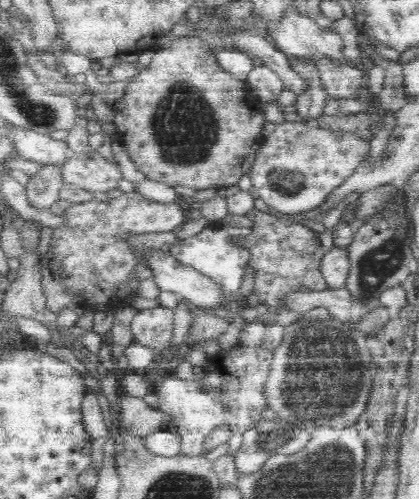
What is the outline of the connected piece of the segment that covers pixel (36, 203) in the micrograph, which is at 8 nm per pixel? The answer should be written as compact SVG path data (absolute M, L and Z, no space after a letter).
M64 161L41 163L39 171L30 176L25 185L25 196L33 210L44 212L49 210L55 201L59 201L59 193L65 191L66 181L62 169Z

